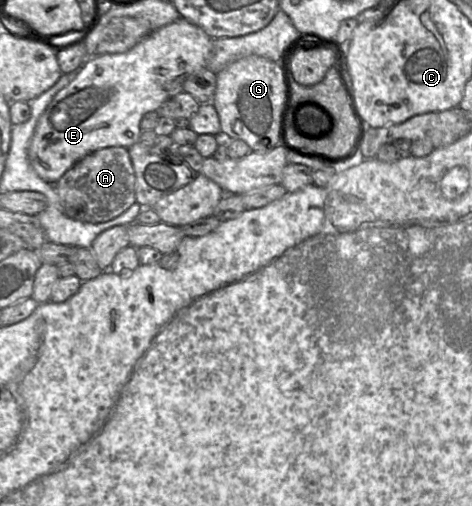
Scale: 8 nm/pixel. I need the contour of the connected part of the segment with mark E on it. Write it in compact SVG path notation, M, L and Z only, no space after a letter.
M180 17L151 32L127 52L102 54L89 59L75 79L54 96L37 122L28 150L34 171L55 186L64 173L86 155L106 147L129 148L137 143L143 115L156 111L166 100L184 91L185 79L207 68L211 50L212 38L202 28Z

